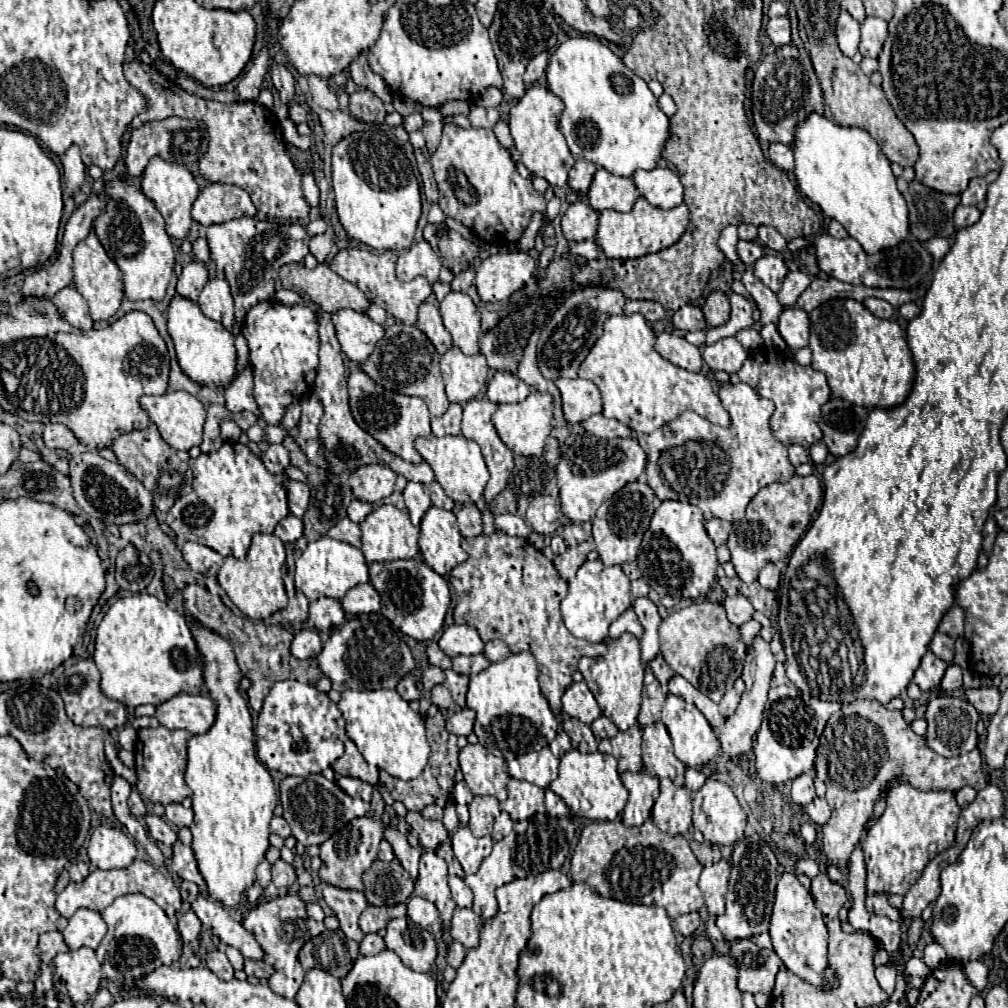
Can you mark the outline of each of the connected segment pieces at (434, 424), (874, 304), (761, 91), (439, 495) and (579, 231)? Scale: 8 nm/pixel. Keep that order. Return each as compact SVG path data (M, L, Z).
M453 403L449 405L449 409L445 411L443 417L431 419L431 429L435 437L443 437L443 435L459 435L461 433L461 405Z
M865 299L863 303L873 315L877 315L881 319L891 319L895 315L895 307L883 299Z
M783 45L775 53L765 55L765 59L755 67L751 87L751 113L759 141L779 141L791 145L791 139L795 137L795 123L799 123L807 111L823 111L823 91L809 55L799 51L795 45Z
M433 481L433 483L429 485L429 489L431 489L431 501L433 501L435 507L441 507L441 509L447 509L447 511L451 511L451 509L455 507L453 499L449 499L449 497L445 495L445 491L441 489L441 485L439 485L437 481Z
M583 201L571 203L561 217L563 235L567 237L567 241L593 239L597 231L597 219L599 219L599 213L587 203Z

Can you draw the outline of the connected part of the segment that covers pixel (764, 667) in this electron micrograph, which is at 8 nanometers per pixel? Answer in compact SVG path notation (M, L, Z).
M757 637L753 647L747 651L747 659L745 659L745 667L743 667L745 691L741 695L741 701L739 701L735 713L731 717L727 717L727 721L719 729L719 743L721 743L723 759L735 759L751 749L753 737L755 737L755 733L761 725L761 719L763 719L763 705L767 701L767 691L769 691L773 669L775 669L775 657L769 649L769 643L765 643L761 637Z

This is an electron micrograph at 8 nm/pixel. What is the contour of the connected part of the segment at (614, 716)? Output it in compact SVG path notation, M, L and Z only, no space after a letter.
M621 635L617 641L609 643L609 651L603 657L583 657L579 661L579 671L585 677L591 693L595 695L603 715L607 715L621 731L627 731L637 723L641 707L641 687L643 687L643 663L639 651L639 639L635 635Z

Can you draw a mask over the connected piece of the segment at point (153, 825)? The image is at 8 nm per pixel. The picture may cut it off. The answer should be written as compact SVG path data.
M145 815L145 825L147 825L147 833L153 841L157 843L165 843L165 845L173 845L177 841L177 835L171 831L171 827L157 815Z

